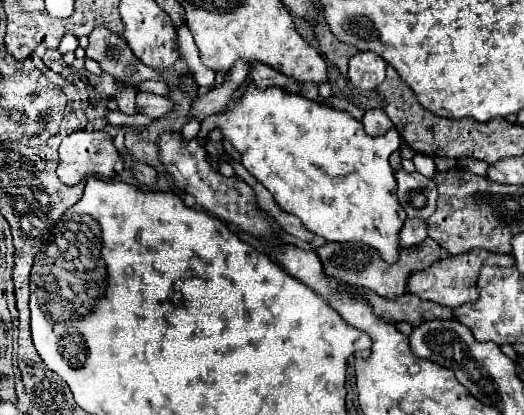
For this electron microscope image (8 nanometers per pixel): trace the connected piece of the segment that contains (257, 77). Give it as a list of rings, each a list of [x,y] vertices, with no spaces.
[[[258,61],[254,63],[254,69],[252,69],[252,73],[248,75],[246,81],[252,81],[262,89],[268,87],[268,85],[278,85],[278,87],[282,87],[286,91],[292,91],[292,93],[300,91],[300,87],[296,85],[294,79],[286,79],[282,73],[278,73],[274,69],[268,69],[268,65],[260,65]]]

